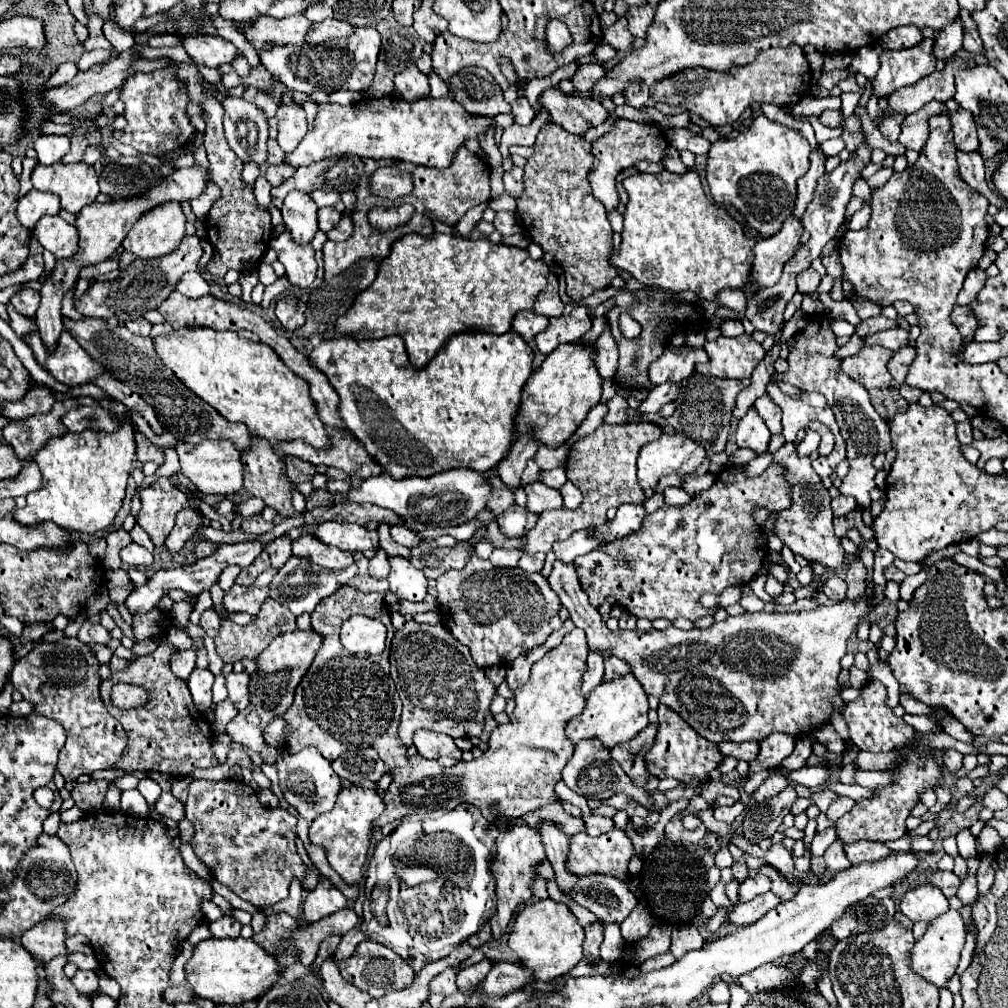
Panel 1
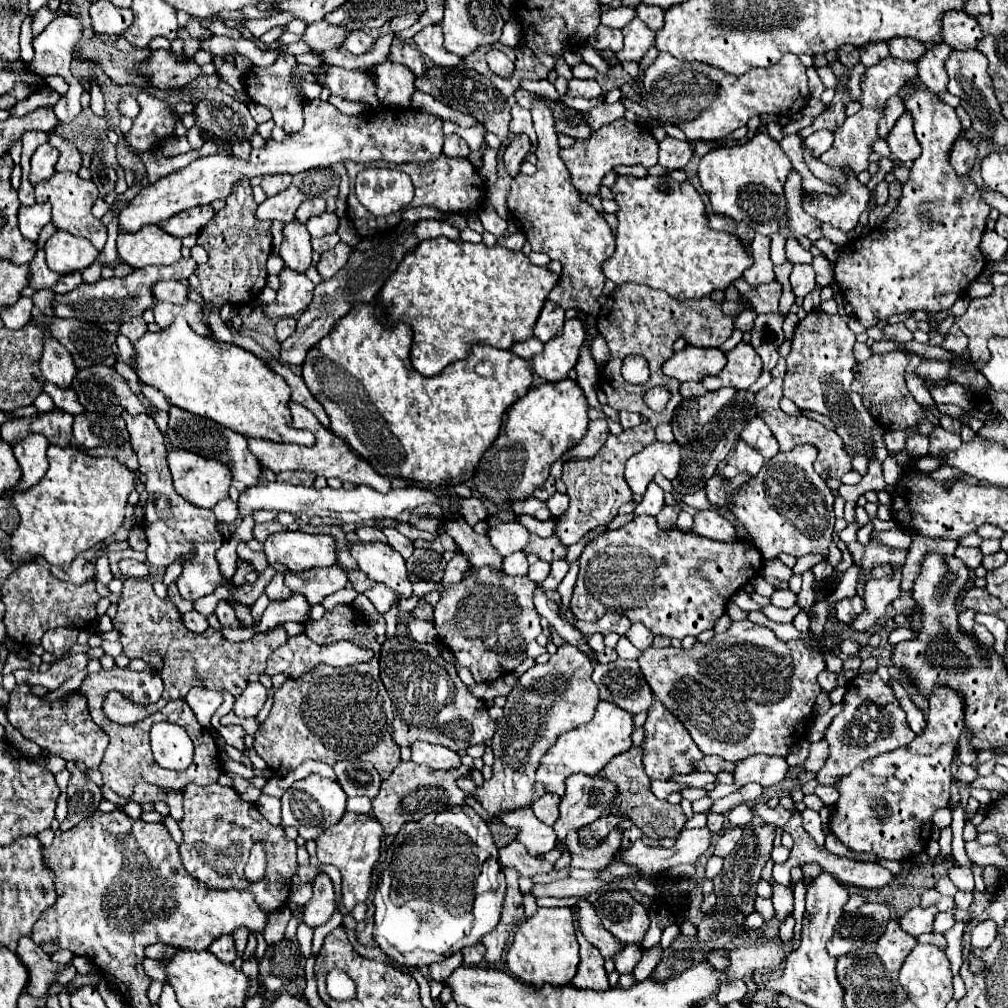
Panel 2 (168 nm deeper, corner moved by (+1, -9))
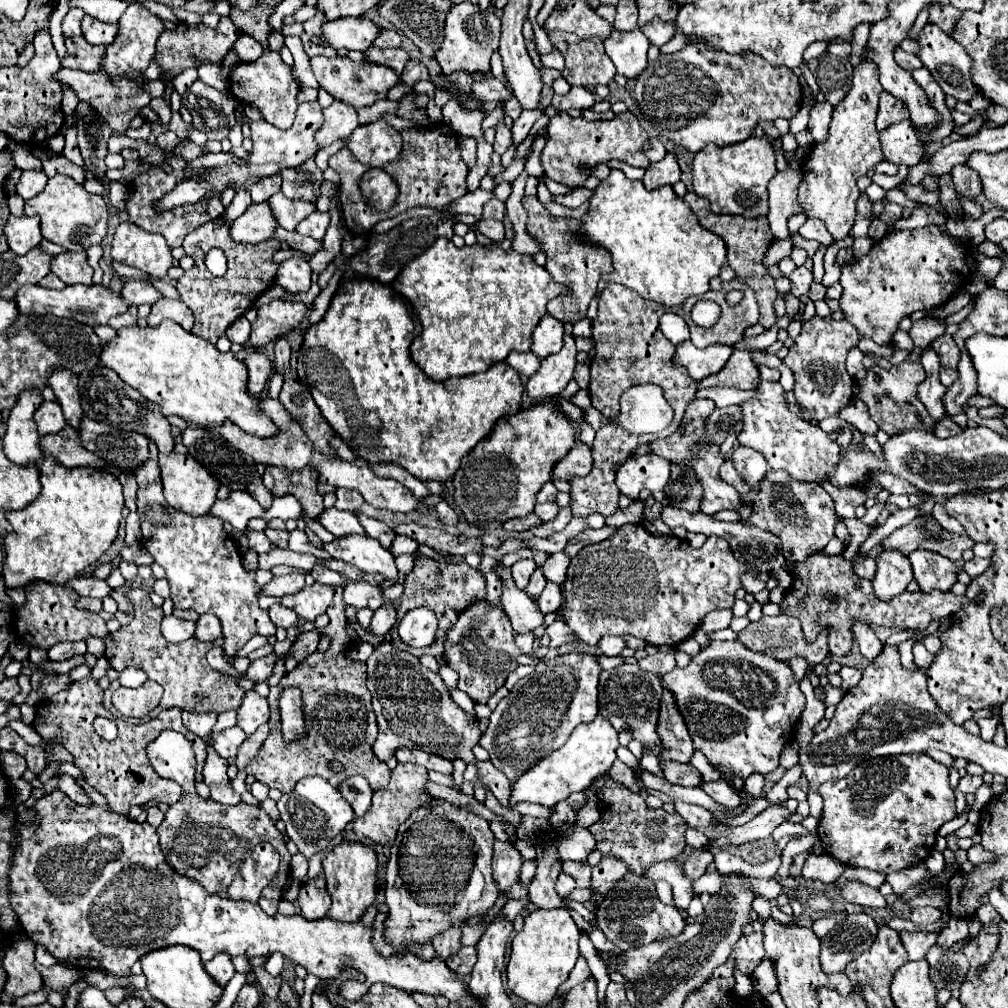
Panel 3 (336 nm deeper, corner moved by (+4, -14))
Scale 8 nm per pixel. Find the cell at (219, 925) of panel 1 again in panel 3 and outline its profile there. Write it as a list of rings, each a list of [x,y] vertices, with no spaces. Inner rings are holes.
[[[228,954],[214,956],[214,960],[210,960],[208,964],[204,964],[204,968],[206,968],[206,972],[210,974],[210,978],[212,978],[220,988],[224,988],[224,986],[230,982],[230,978],[236,974],[236,970],[234,970],[232,960],[230,960]]]

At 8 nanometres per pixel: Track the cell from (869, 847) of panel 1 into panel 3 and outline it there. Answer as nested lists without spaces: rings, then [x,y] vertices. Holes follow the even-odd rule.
[[[847,879],[845,885],[840,889],[842,897],[858,906],[870,906],[870,908],[884,908],[886,898],[878,892],[878,888],[866,886],[859,880]]]

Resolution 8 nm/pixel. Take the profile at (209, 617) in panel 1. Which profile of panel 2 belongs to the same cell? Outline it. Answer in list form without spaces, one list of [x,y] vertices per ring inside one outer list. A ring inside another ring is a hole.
[[[189,611],[189,613],[181,615],[181,619],[189,627],[189,631],[193,631],[193,633],[203,633],[203,631],[209,629],[207,617],[201,615],[201,613],[197,613],[197,611]]]

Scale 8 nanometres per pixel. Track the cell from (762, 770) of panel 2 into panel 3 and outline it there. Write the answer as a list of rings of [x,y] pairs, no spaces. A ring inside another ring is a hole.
[[[716,780],[716,782],[704,782],[702,790],[718,804],[726,806],[726,808],[738,808],[738,796],[732,792],[732,788],[728,788],[728,784],[724,784],[724,780]]]

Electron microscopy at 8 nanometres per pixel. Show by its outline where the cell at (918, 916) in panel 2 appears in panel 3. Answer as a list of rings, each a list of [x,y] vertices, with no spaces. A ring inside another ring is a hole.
[[[902,932],[900,938],[908,952],[908,958],[920,960],[920,958],[924,958],[924,952],[928,952],[928,948],[936,942],[938,936],[932,932]]]

